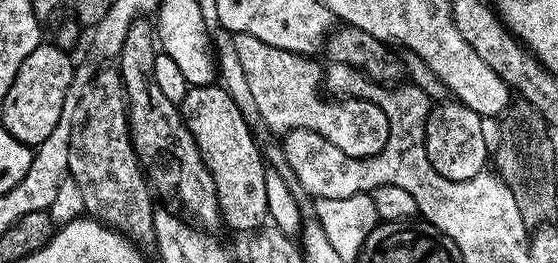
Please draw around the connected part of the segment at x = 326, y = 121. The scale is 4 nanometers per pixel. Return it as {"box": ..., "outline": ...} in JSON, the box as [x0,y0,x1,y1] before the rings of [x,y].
{"box":[234,34,388,158],"outline":[[[234,34],[234,43],[254,96],[256,116],[263,119],[269,130],[278,135],[293,130],[309,130],[327,139],[345,155],[355,158],[375,156],[386,146],[388,123],[383,111],[375,103],[365,100],[326,99],[323,94],[325,71],[317,60],[271,47],[253,35]]]}

